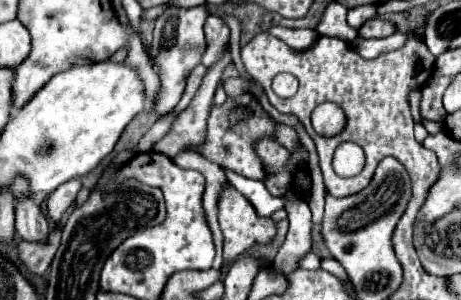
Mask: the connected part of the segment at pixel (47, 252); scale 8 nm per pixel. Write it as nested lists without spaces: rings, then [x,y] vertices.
[[[56,227],[48,233],[48,239],[44,243],[28,243],[28,241],[20,243],[18,261],[22,261],[22,265],[26,267],[28,273],[42,275],[50,267],[52,257],[60,245],[60,235],[62,235],[62,231]]]

